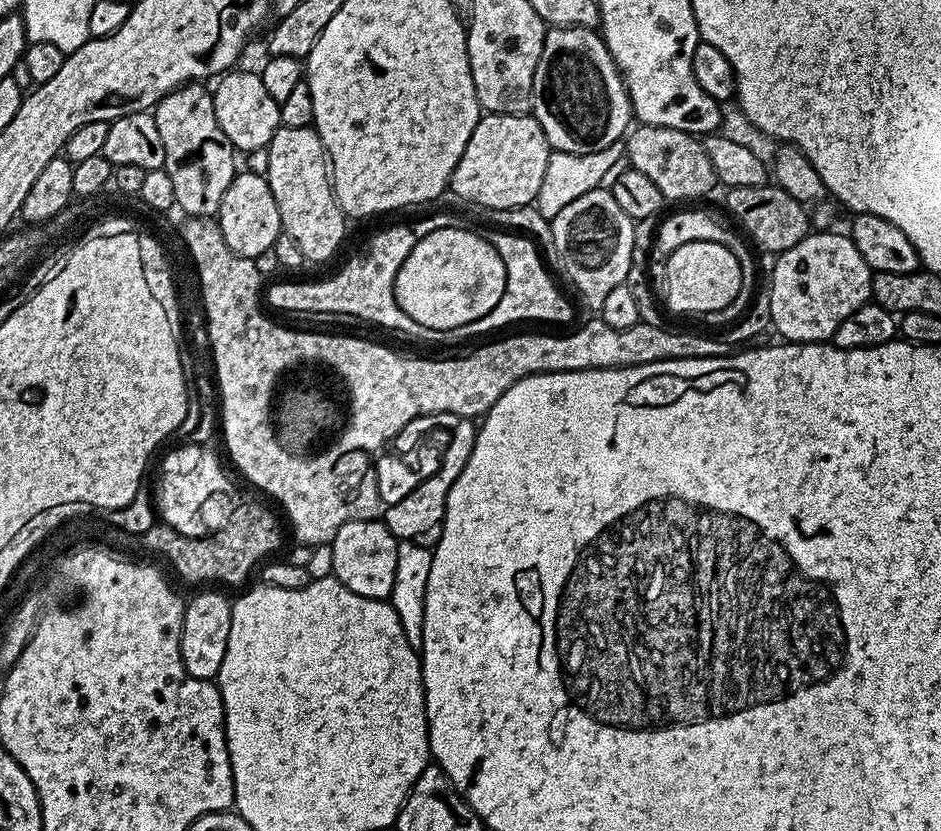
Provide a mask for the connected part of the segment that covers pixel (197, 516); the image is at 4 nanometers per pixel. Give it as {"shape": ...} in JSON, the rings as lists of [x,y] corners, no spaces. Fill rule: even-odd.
{"shape":[[[176,448],[160,464],[160,481],[154,487],[154,507],[159,519],[175,532],[184,536],[209,536],[222,523],[220,507],[223,504],[231,505],[232,480],[224,473],[220,460],[212,452],[204,448]]]}

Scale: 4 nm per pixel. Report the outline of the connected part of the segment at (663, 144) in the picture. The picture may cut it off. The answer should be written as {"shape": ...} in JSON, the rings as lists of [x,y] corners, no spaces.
{"shape":[[[640,124],[635,128],[625,139],[625,157],[631,167],[640,170],[650,178],[650,182],[654,182],[654,186],[658,186],[665,201],[696,202],[692,200],[706,195],[712,187],[717,187],[714,166],[710,166],[710,158],[706,158],[703,143],[693,133],[649,124]]]}

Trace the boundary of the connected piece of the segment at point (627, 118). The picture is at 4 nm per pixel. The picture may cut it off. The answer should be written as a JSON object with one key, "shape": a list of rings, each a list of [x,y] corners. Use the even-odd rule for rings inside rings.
{"shape":[[[559,26],[545,31],[542,58],[534,70],[531,115],[542,126],[549,149],[557,152],[594,154],[622,140],[634,120],[632,103],[599,31]]]}

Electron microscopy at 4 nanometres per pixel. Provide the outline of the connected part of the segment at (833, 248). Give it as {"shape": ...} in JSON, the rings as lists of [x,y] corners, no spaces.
{"shape":[[[816,230],[805,236],[798,246],[779,253],[772,268],[772,285],[767,286],[770,296],[771,327],[780,331],[785,341],[798,344],[814,344],[831,341],[834,330],[858,306],[872,300],[872,269],[866,266],[862,254],[854,246],[851,235],[839,236],[833,230]]]}

